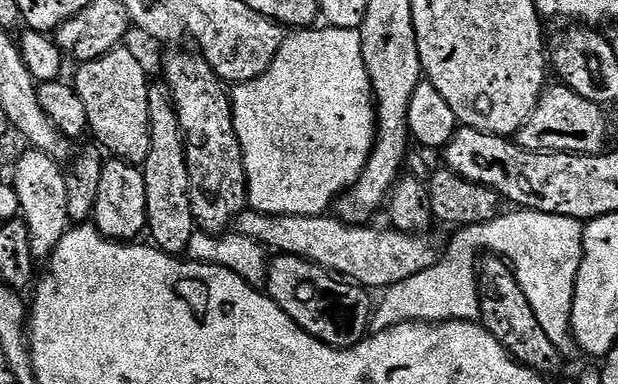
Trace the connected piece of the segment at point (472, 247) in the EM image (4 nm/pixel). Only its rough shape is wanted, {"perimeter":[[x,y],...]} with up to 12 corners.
{"perimeter":[[515,208],[456,229],[434,266],[386,287],[372,331],[479,318],[483,252],[503,252],[564,356],[578,218]]}

